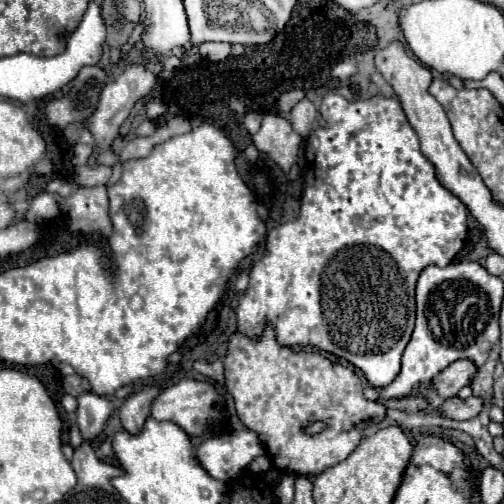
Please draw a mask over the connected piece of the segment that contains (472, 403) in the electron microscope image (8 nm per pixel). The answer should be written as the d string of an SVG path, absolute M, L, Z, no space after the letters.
M454 396L442 404L442 414L454 420L470 420L478 416L482 408L484 408L484 398L480 396L470 396L468 400L460 400Z

